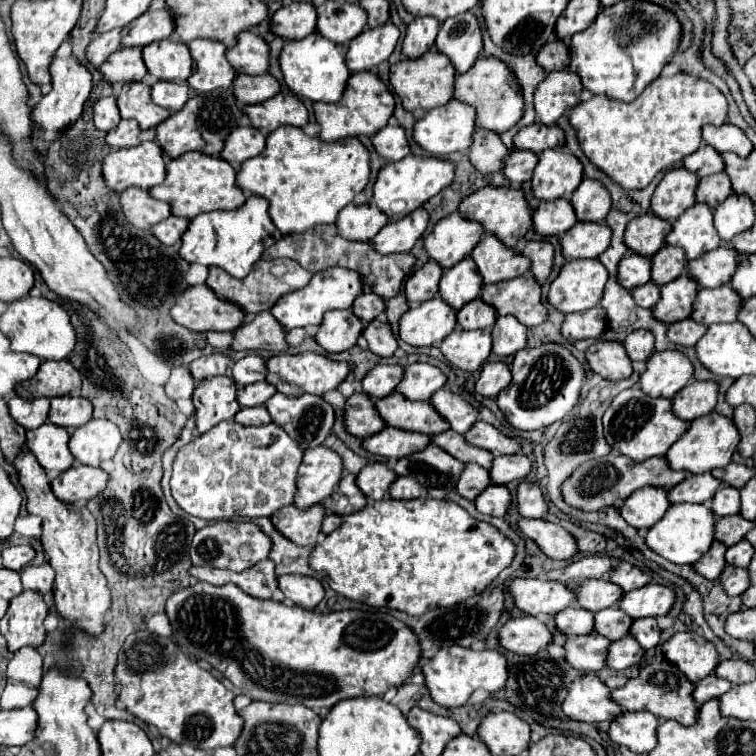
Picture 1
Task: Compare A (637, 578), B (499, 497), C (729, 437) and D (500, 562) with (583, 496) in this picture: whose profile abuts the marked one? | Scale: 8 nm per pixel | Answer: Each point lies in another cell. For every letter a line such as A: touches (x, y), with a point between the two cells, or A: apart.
A: apart
B: apart
C: touches (672, 468)
D: apart

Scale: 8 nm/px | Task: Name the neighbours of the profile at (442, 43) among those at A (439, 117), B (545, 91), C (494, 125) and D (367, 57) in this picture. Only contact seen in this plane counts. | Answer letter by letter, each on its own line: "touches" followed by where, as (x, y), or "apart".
A: apart
B: apart
C: touches (470, 66)
D: apart

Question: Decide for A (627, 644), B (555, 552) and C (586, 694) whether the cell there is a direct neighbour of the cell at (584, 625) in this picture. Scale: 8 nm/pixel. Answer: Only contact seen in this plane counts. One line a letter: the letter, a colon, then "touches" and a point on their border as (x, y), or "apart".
A: apart
B: apart
C: apart

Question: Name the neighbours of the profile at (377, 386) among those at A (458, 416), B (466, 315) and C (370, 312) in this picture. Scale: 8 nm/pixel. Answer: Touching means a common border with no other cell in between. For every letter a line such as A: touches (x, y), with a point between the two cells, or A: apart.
A: apart
B: apart
C: apart

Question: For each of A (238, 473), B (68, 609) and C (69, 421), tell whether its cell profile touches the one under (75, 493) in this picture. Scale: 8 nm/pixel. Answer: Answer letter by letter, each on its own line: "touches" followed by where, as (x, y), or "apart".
A: apart
B: touches (54, 494)
C: apart

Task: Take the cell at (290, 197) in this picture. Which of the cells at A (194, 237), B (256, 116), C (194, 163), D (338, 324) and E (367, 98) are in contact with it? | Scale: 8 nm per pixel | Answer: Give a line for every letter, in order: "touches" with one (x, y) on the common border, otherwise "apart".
A: touches (268, 211)
B: touches (283, 126)
C: touches (236, 182)
D: apart
E: touches (336, 140)

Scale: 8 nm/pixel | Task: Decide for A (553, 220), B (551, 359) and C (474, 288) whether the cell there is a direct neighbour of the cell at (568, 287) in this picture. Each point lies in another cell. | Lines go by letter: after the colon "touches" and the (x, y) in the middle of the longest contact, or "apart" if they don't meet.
A: apart
B: apart
C: apart

